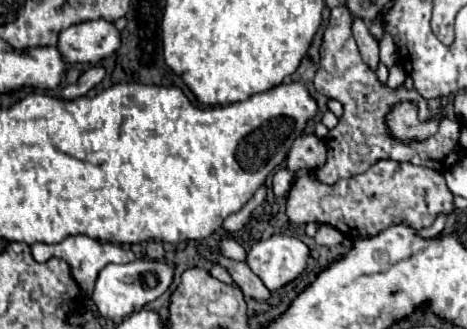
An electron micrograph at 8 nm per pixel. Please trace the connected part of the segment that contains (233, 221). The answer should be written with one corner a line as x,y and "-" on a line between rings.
243,207
239,213
233,213
223,221
223,229
227,229
229,233
231,233
231,229
243,229
249,223
249,215
251,215
251,211
247,207

